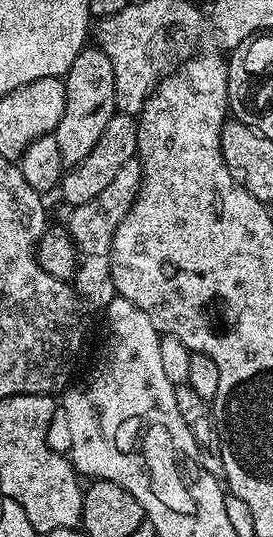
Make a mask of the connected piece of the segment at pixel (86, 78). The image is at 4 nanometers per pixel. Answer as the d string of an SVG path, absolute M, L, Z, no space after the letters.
M87 45L72 60L72 68L64 75L66 83L66 99L64 100L64 116L60 116L60 124L54 129L56 144L60 144L63 167L69 168L80 164L92 148L96 148L96 140L108 128L108 120L116 113L116 84L112 72L112 60L97 45Z

